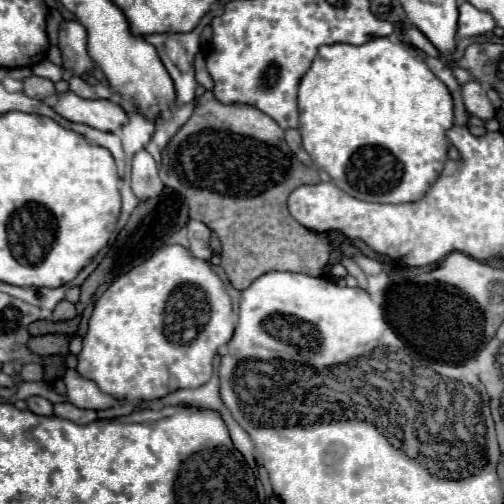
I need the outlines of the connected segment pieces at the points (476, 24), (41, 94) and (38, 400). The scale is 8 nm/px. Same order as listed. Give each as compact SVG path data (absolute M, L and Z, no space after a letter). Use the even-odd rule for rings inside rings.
M468 1L460 5L460 19L458 19L458 35L460 37L474 37L494 31L496 21L488 11L480 11Z
M28 77L24 79L24 93L32 99L38 99L38 101L44 101L46 97L52 97L56 95L56 89L54 89L54 83L50 79L44 79L44 77Z
M30 397L26 403L28 403L28 409L36 415L46 415L46 417L54 415L54 405L44 397Z

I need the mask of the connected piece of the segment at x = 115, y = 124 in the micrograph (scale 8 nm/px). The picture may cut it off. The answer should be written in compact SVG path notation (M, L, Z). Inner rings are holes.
M70 91L58 95L54 111L72 123L84 123L98 131L116 131L128 123L128 115L120 105L106 99L82 99Z

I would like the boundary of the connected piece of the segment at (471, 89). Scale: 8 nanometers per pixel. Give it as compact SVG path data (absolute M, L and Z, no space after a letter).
M470 81L470 83L462 85L462 99L464 99L464 105L470 115L480 117L482 121L490 121L496 117L496 109L492 107L486 91L482 89L482 85L478 81Z

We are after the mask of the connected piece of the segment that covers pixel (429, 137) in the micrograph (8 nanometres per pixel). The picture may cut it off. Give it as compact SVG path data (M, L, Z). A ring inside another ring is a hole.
M376 37L364 45L322 45L312 67L300 81L298 107L300 135L312 163L326 171L336 187L360 201L418 201L446 163L446 131L454 125L452 95L408 43L390 37Z

